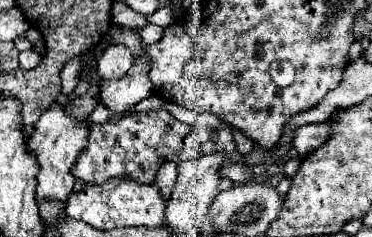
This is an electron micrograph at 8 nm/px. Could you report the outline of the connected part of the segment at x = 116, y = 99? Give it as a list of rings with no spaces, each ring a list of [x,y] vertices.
[[[141,44],[143,52],[135,56],[131,70],[125,78],[117,80],[103,80],[101,82],[101,104],[105,104],[113,112],[125,112],[127,108],[135,106],[143,98],[153,94],[149,70],[151,70],[151,56],[147,54],[147,44]]]

